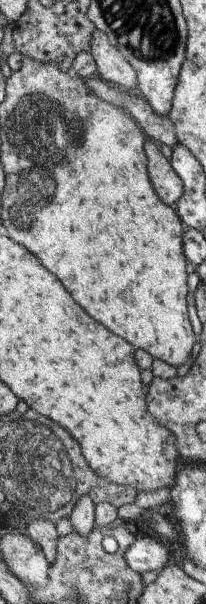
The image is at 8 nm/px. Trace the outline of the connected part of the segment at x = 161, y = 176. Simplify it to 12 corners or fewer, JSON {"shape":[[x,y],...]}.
{"shape":[[145,141],[150,181],[169,206],[184,186],[158,143]]}

